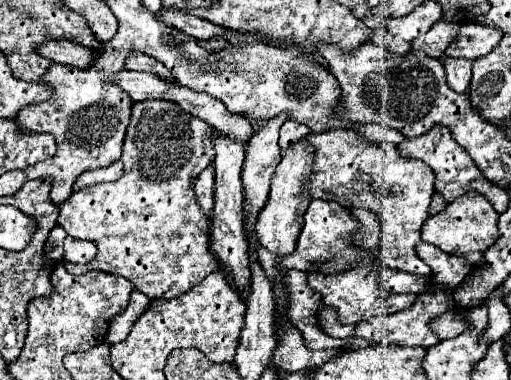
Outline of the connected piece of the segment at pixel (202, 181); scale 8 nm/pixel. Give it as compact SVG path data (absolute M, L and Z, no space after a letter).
M212 165L206 167L196 179L196 201L202 207L208 221L212 221L212 213L214 213L214 169Z

